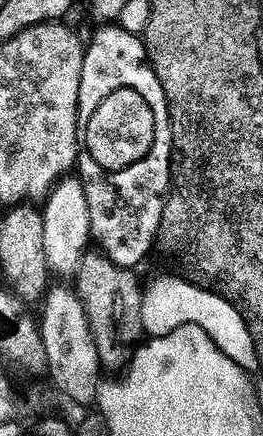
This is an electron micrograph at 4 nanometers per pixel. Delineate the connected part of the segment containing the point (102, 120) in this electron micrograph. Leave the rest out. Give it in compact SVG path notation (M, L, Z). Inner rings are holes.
M124 88L105 98L99 109L95 110L88 137L83 141L84 149L87 148L89 152L88 159L97 163L107 173L125 171L128 166L127 161L145 159L152 149L154 140L151 136L142 138L141 133L144 130L146 133L147 129L155 126L153 110L135 90ZM133 144L140 144L141 148Z

